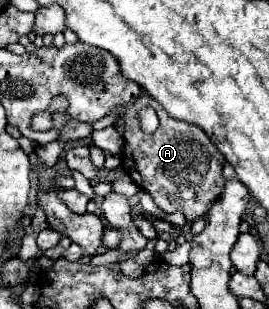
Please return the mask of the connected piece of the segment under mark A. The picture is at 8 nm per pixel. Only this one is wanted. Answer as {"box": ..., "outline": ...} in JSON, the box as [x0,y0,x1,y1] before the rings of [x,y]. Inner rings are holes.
{"box":[122,95,226,221],"outline":[[[146,95],[146,103],[150,105],[160,119],[160,127],[148,135],[140,129],[138,121],[138,109],[134,105],[128,105],[124,111],[126,117],[126,127],[124,127],[124,151],[122,151],[122,169],[126,175],[146,193],[152,195],[154,203],[164,211],[164,213],[174,213],[178,211],[170,201],[168,201],[168,191],[178,191],[182,195],[182,213],[186,215],[188,221],[196,221],[198,217],[204,217],[208,209],[214,205],[214,201],[220,197],[224,189],[224,175],[222,169],[226,165],[224,155],[216,149],[214,141],[198,127],[190,125],[180,119],[172,119],[156,99]]]}

